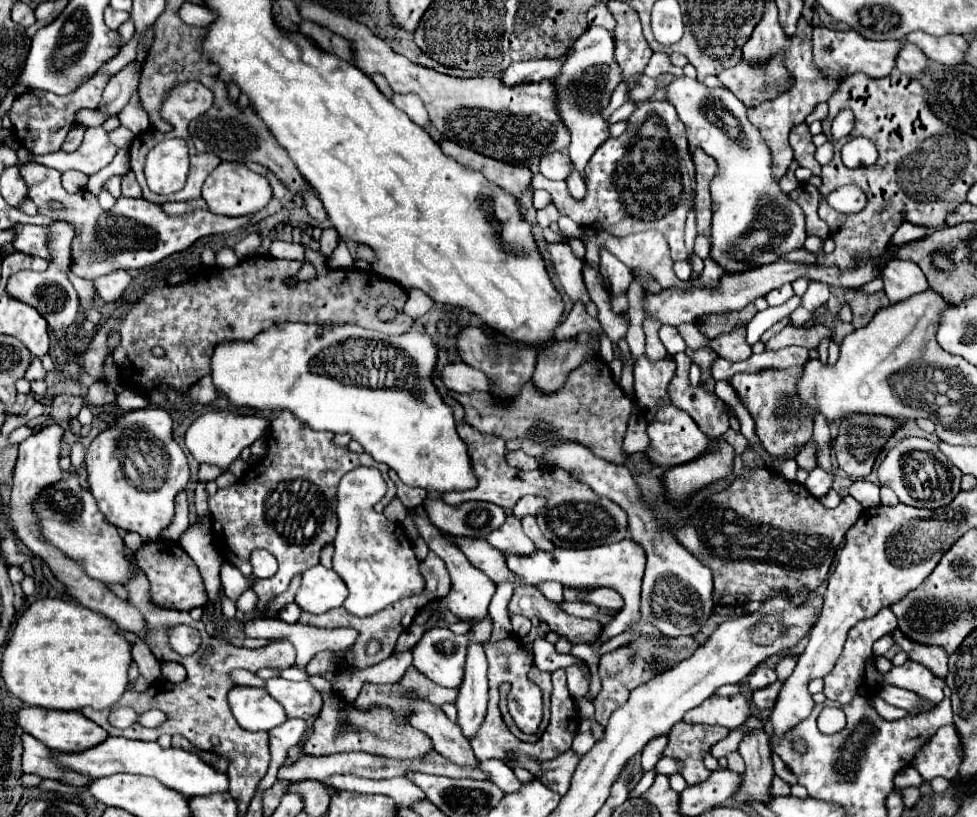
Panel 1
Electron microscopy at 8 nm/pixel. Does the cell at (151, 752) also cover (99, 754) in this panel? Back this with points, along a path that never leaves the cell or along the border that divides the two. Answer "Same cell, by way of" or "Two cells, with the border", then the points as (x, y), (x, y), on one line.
Same cell, by way of (125, 753)

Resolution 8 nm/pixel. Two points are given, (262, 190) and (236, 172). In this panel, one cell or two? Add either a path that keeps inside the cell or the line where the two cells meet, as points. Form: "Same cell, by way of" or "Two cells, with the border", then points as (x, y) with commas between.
Same cell, by way of (249, 180)

